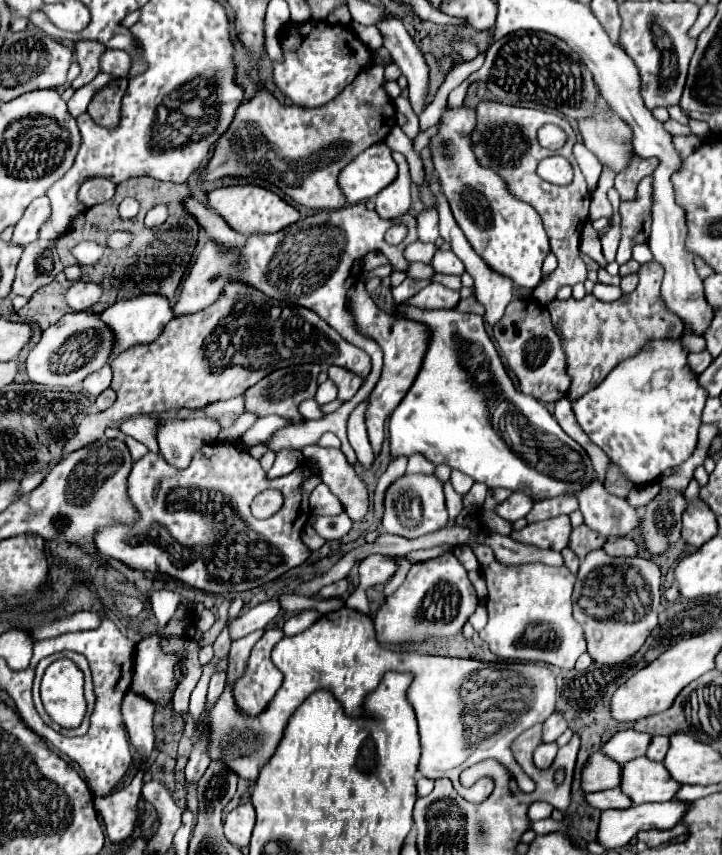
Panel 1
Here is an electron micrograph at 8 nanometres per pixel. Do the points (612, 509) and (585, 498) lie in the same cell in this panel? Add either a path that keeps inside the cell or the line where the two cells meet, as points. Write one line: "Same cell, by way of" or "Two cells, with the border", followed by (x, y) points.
Same cell, by way of (599, 507)

